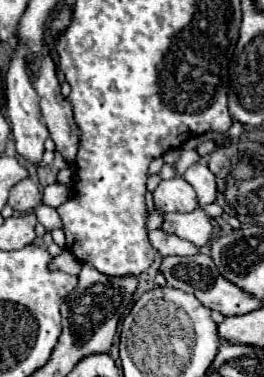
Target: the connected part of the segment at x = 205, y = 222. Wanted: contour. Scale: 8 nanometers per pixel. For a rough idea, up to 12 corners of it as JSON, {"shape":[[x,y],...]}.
{"shape":[[197,207],[191,213],[165,213],[173,235],[195,247],[207,245],[211,219]]}

